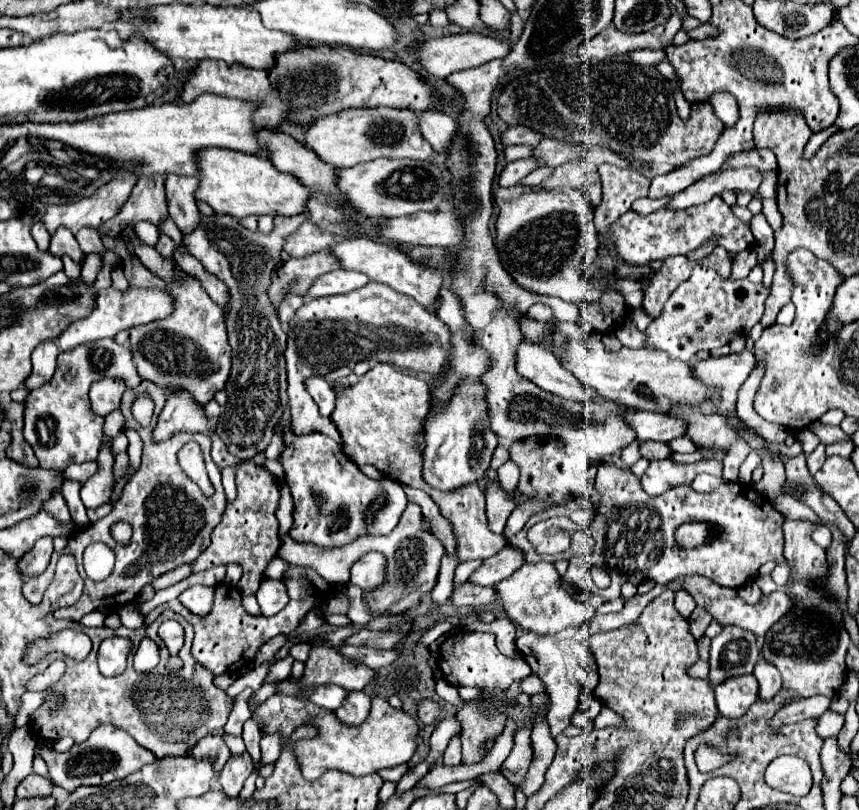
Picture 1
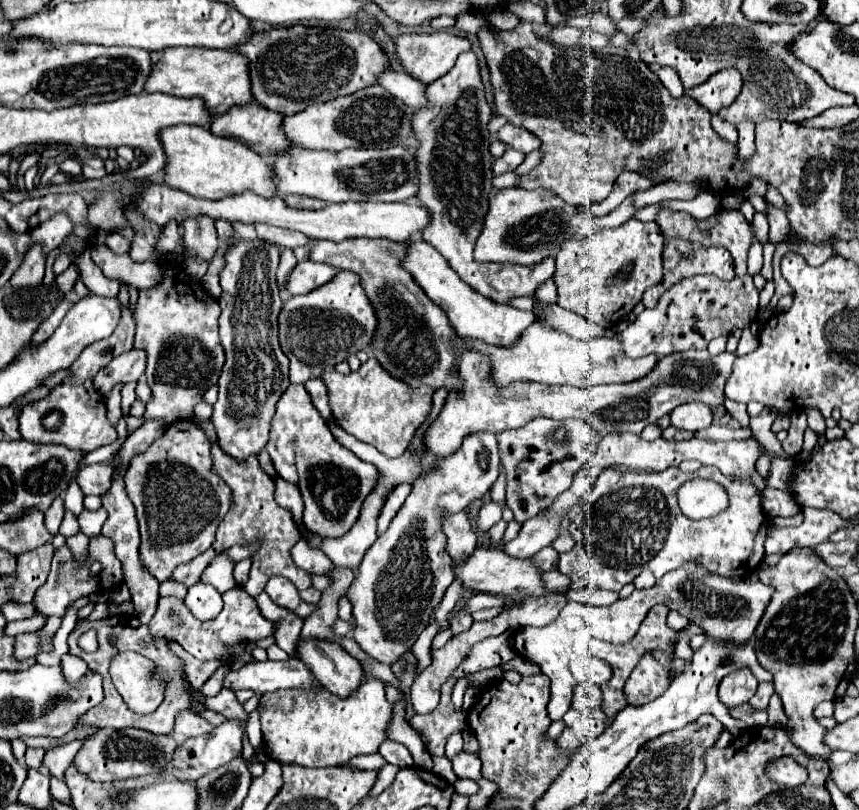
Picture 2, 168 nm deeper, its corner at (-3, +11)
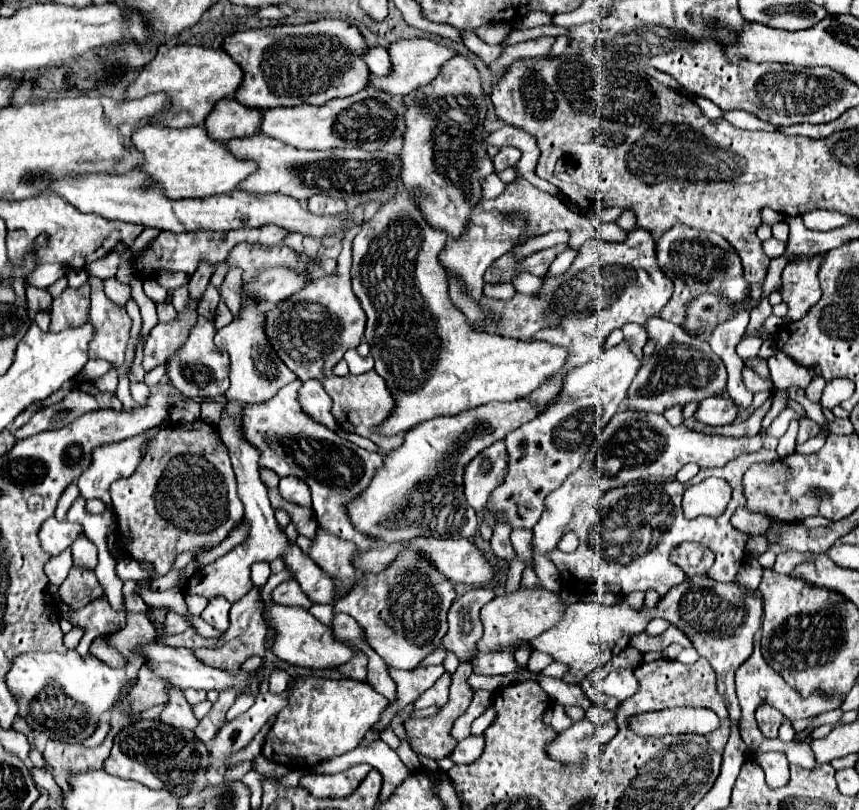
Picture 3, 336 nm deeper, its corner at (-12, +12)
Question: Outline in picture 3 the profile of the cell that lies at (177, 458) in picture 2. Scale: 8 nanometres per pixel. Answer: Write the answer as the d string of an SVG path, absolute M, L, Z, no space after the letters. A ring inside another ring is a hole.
M194 421L188 425L174 425L162 429L136 469L128 479L120 479L110 485L112 511L116 511L118 533L122 533L128 543L128 555L140 563L150 563L158 575L170 571L176 555L184 551L194 551L198 547L216 547L228 537L228 531L234 529L244 515L244 505L236 495L236 479L228 459L228 449L216 451L212 443L212 425L204 421Z

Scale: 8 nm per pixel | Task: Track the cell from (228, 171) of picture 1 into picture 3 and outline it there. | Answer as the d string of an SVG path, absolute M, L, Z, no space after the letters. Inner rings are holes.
M146 125L132 133L132 145L144 159L138 169L146 173L150 183L160 185L164 195L170 199L204 199L228 193L234 191L248 173L256 171L256 163L228 155L222 143L208 139L204 127L168 129L162 125Z

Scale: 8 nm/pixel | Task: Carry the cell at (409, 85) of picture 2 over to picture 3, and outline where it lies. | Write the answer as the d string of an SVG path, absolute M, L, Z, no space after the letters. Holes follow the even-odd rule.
M368 47L368 51L364 53L364 63L368 65L368 69L372 73L388 75L390 59L388 59L388 51L384 47Z

